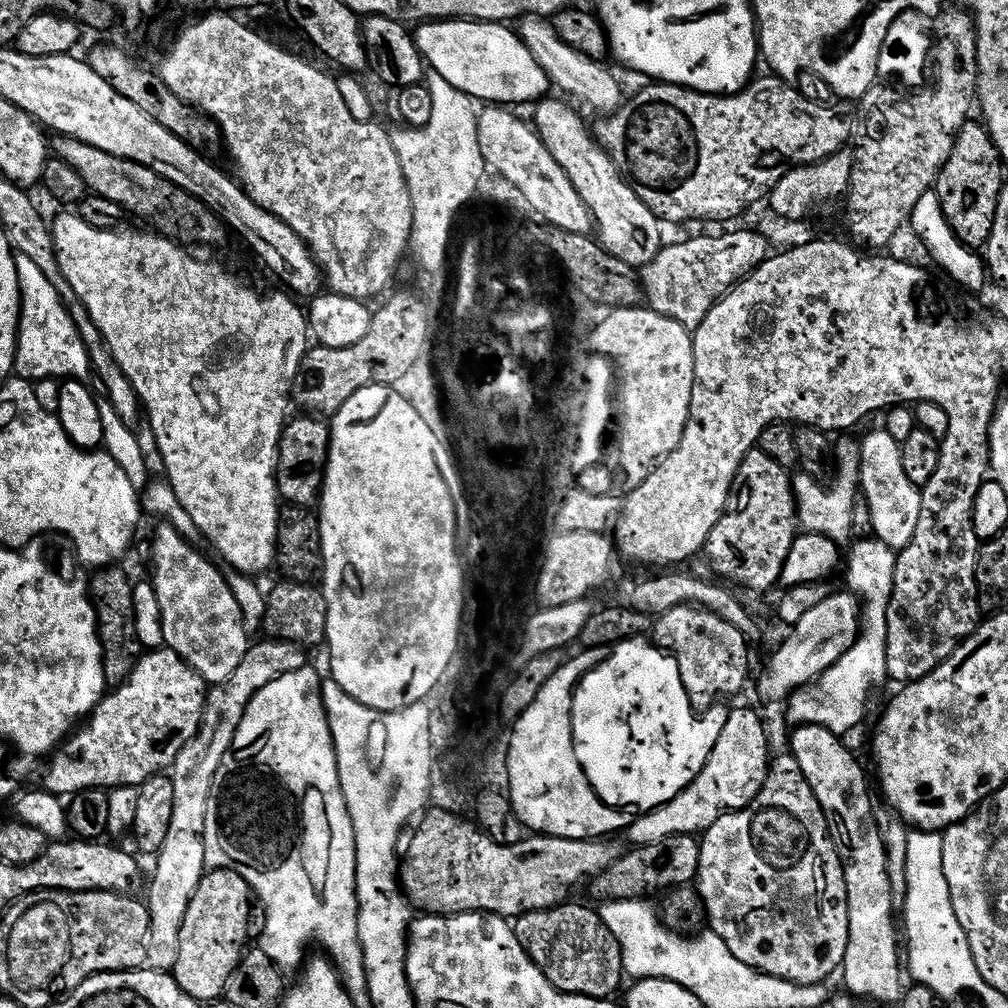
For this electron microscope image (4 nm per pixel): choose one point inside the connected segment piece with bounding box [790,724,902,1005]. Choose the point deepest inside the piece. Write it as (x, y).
(871, 969)

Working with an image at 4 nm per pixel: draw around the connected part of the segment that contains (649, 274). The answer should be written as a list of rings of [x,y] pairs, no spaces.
[[[724,232],[721,236],[696,236],[681,244],[661,247],[660,253],[639,273],[644,299],[652,311],[695,330],[712,307],[741,284],[770,255],[768,240],[756,232]]]

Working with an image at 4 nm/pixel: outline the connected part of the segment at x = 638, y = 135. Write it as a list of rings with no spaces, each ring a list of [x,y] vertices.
[[[767,74],[759,80],[753,79],[747,89],[737,92],[731,96],[710,96],[707,92],[695,92],[693,88],[679,88],[676,84],[666,84],[663,82],[652,82],[637,94],[633,100],[625,99],[615,112],[600,118],[594,124],[594,135],[600,146],[608,152],[616,167],[620,169],[628,185],[650,206],[652,213],[658,217],[668,220],[672,224],[684,224],[687,220],[732,220],[735,216],[740,216],[751,204],[756,204],[760,199],[767,197],[772,191],[772,187],[787,174],[790,169],[801,164],[817,164],[820,160],[830,158],[836,152],[845,147],[844,144],[850,140],[850,124],[843,120],[832,108],[827,108],[824,104],[819,104],[816,100],[811,100],[808,96],[803,96],[798,89],[792,88],[791,83],[785,82],[775,75]]]

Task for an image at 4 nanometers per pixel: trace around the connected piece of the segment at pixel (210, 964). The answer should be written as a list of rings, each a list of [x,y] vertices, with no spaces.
[[[221,868],[205,871],[182,922],[178,962],[174,969],[178,986],[182,986],[190,998],[211,1002],[223,997],[226,982],[240,965],[240,957],[246,948],[248,907],[251,904],[254,904],[254,893],[237,872]]]

